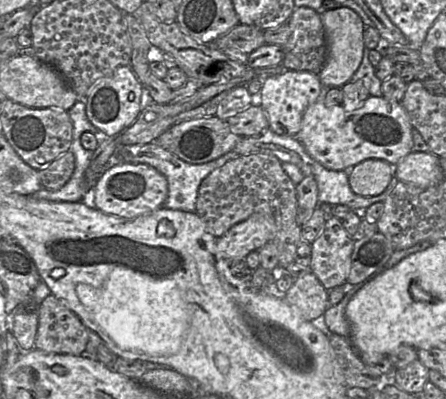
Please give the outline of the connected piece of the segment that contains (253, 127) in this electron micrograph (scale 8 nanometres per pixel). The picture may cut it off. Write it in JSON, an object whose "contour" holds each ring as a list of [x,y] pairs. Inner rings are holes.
{"contour":[[[250,105],[240,111],[226,112],[221,114],[221,119],[239,137],[257,135],[269,125],[266,113],[261,106]]]}

